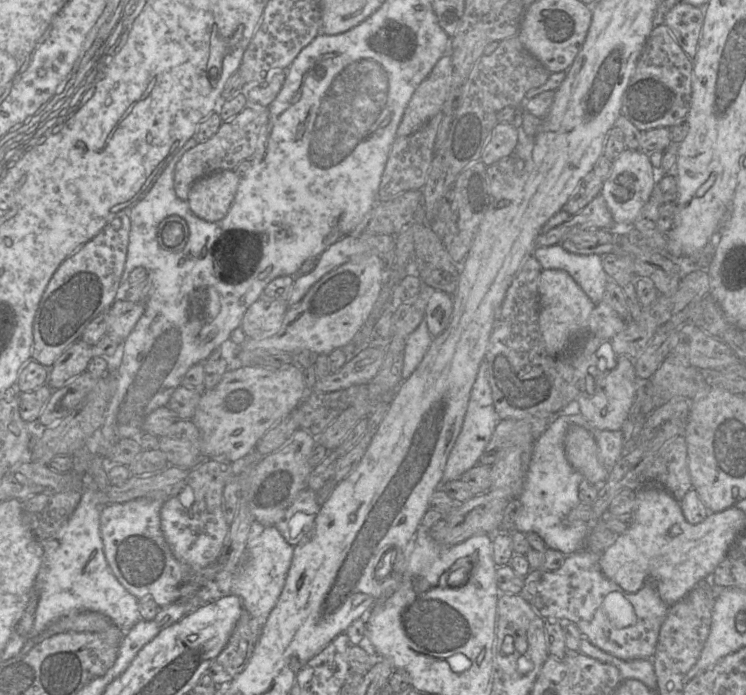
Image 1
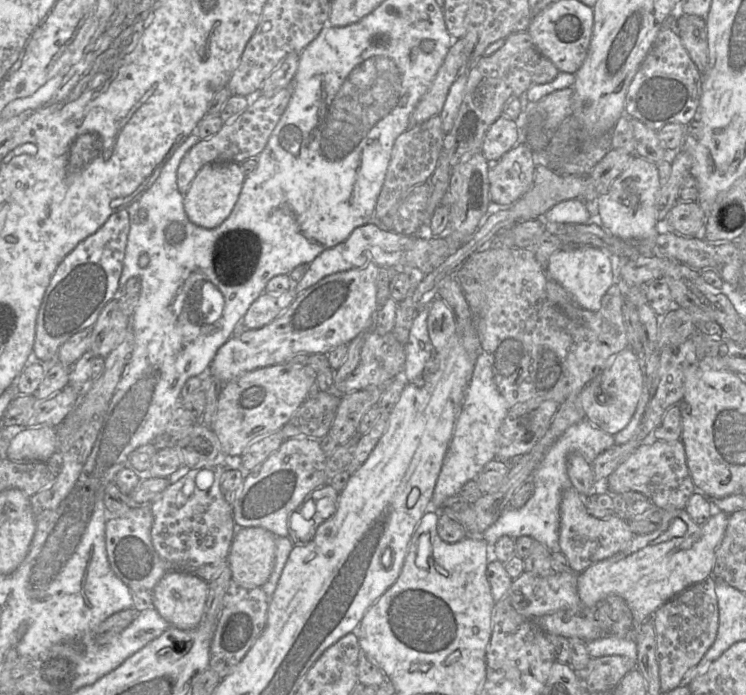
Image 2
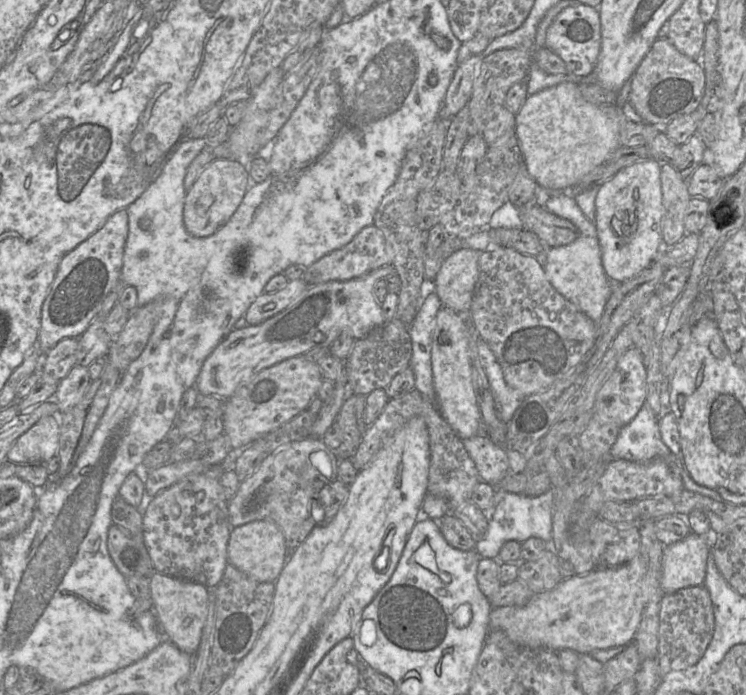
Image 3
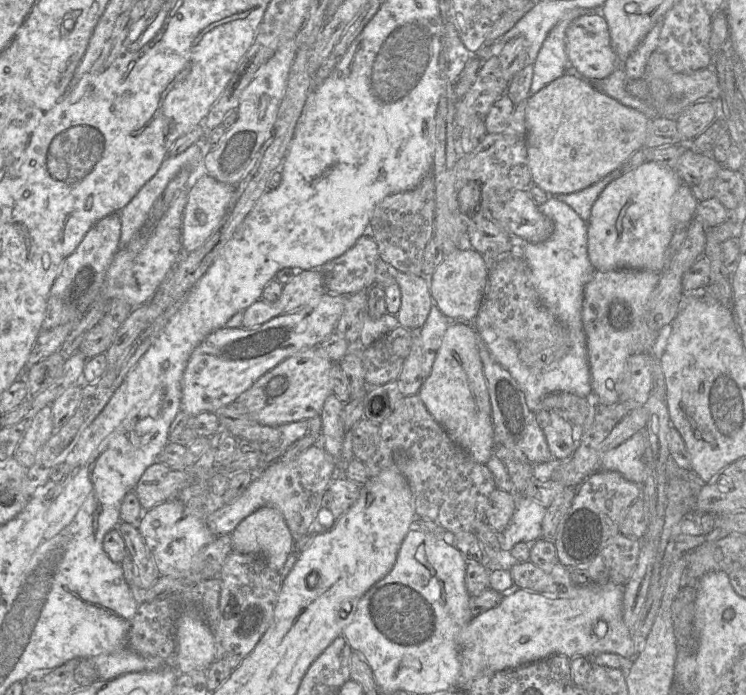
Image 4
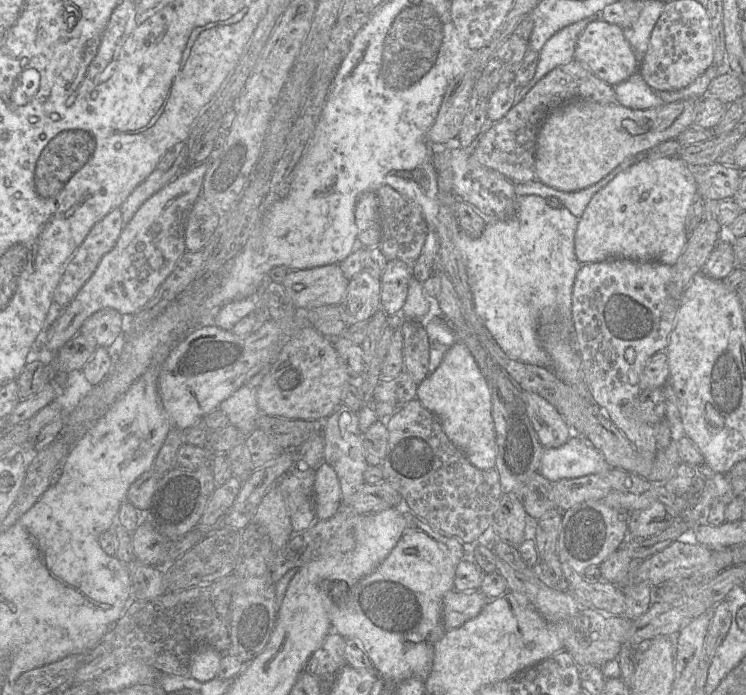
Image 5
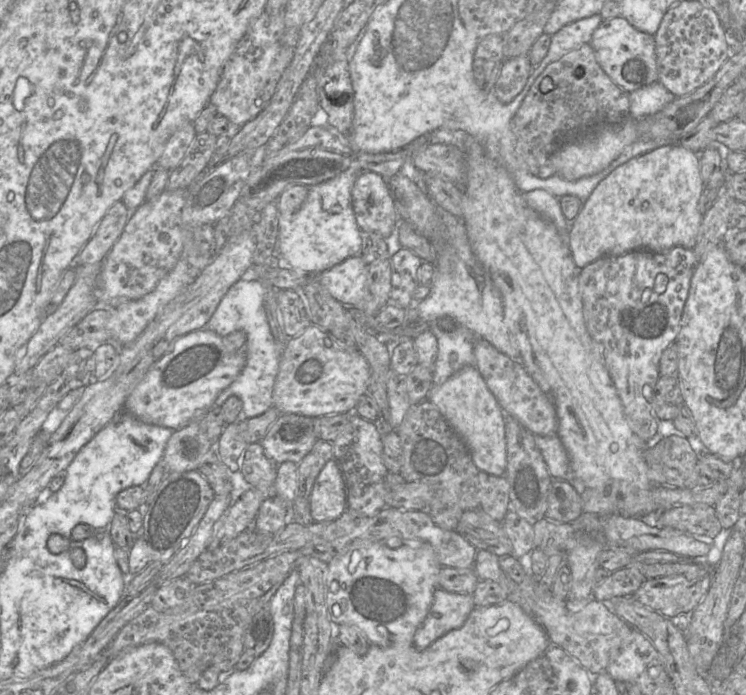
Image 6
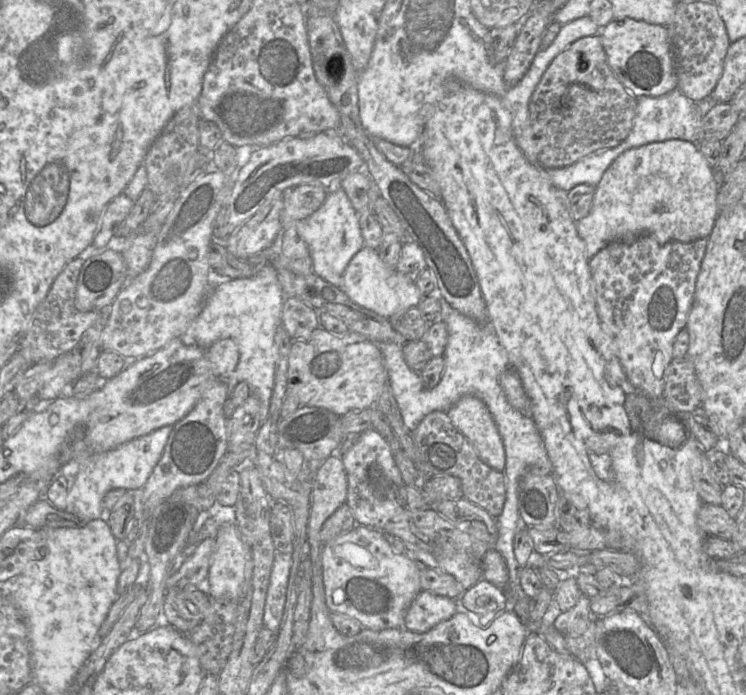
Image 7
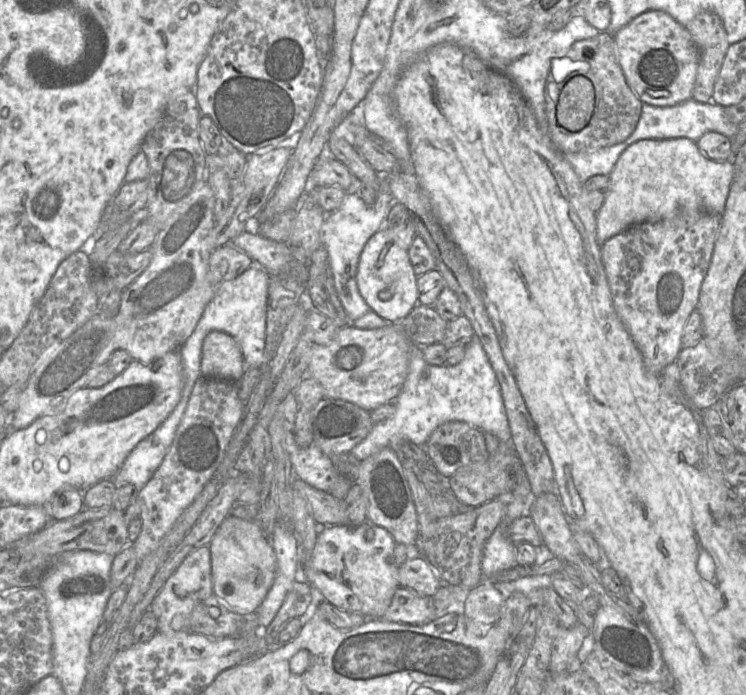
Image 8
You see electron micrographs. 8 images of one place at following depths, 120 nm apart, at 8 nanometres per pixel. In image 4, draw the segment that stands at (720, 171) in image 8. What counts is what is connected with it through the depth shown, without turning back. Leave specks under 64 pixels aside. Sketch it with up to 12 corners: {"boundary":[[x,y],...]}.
{"boundary":[[645,162],[591,208],[596,271],[661,273],[675,169]]}

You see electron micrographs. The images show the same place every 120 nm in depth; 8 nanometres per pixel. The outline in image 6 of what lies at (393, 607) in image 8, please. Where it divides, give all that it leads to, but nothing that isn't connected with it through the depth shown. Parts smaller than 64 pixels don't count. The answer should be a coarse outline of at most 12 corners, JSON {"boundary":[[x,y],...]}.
{"boundary":[[437,588],[414,634],[424,650],[460,628],[474,608],[471,594]]}

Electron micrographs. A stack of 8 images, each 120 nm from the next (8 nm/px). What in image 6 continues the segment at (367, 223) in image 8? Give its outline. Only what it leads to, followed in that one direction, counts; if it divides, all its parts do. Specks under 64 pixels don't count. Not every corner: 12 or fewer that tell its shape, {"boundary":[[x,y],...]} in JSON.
{"boundary":[[348,169],[279,217],[277,254],[318,275],[360,255]]}

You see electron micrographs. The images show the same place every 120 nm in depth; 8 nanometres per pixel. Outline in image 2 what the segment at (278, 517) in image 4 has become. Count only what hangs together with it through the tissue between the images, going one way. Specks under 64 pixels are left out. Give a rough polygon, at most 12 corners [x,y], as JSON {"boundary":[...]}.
{"boundary":[[236,531],[228,555],[232,580],[262,587],[275,561],[275,535]]}

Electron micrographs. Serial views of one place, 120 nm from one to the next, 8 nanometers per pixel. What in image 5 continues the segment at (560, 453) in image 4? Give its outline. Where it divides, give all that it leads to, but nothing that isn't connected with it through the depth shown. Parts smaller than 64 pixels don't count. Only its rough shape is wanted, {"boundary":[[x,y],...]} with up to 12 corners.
{"boundary":[[521,391],[527,415],[544,448],[558,448],[571,429],[536,393]]}

